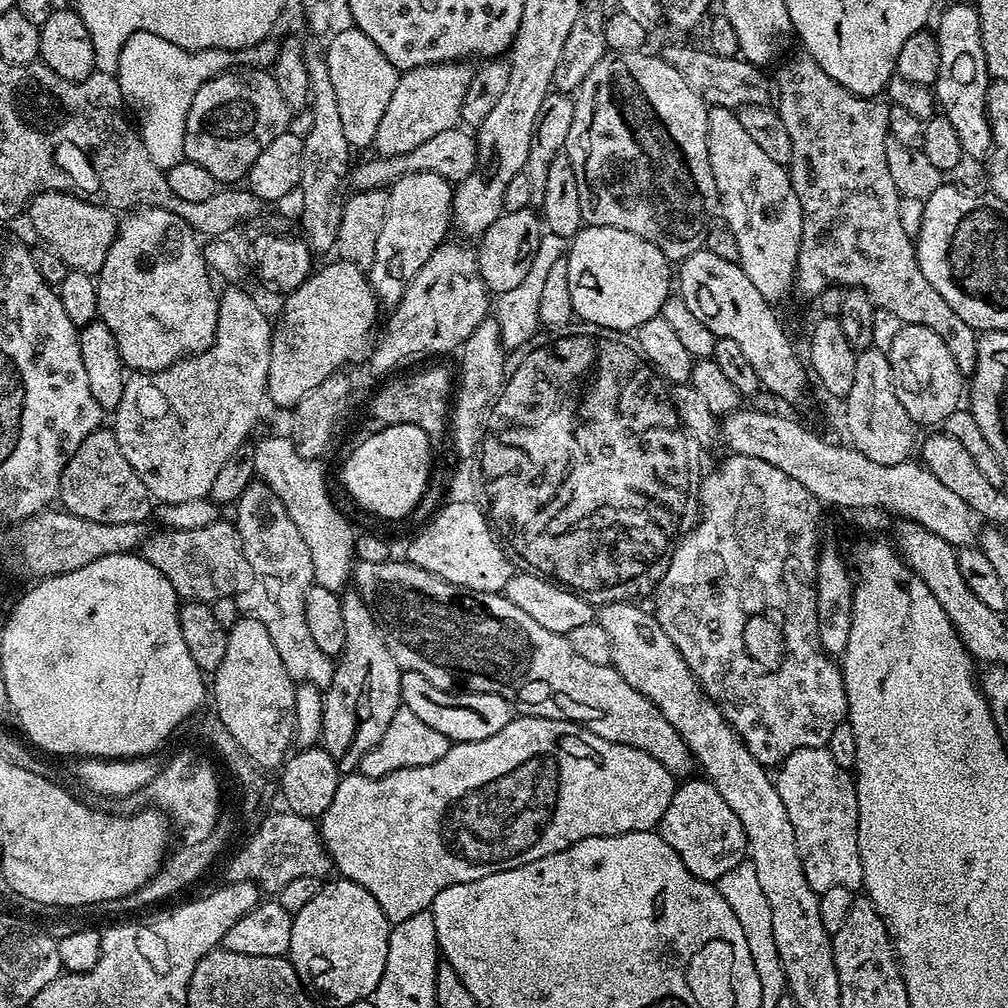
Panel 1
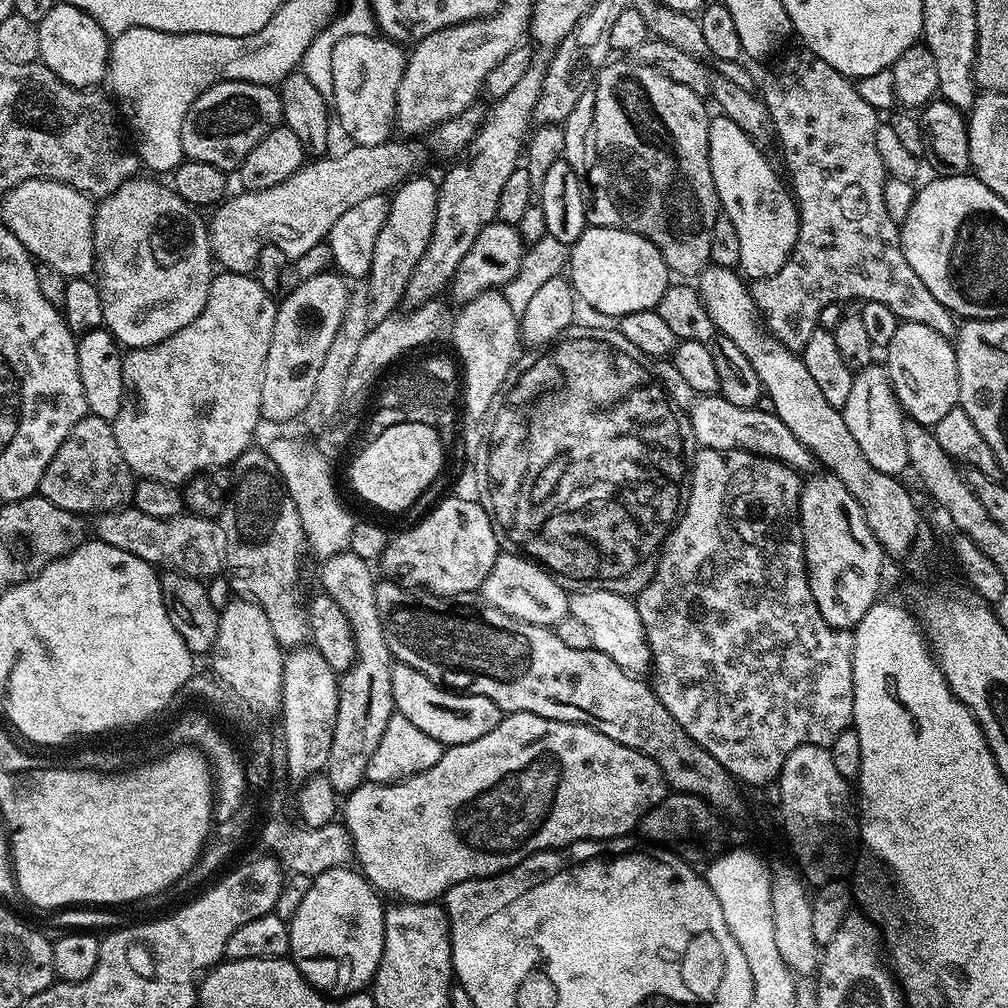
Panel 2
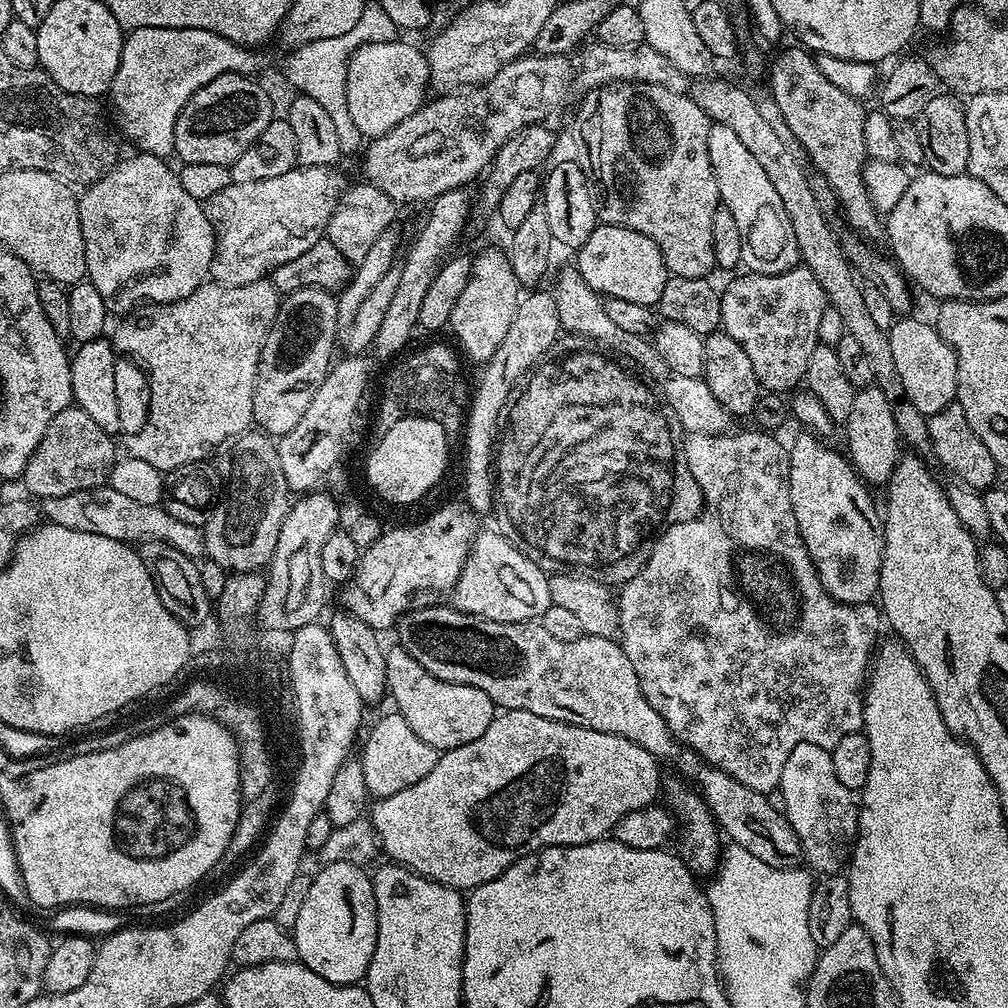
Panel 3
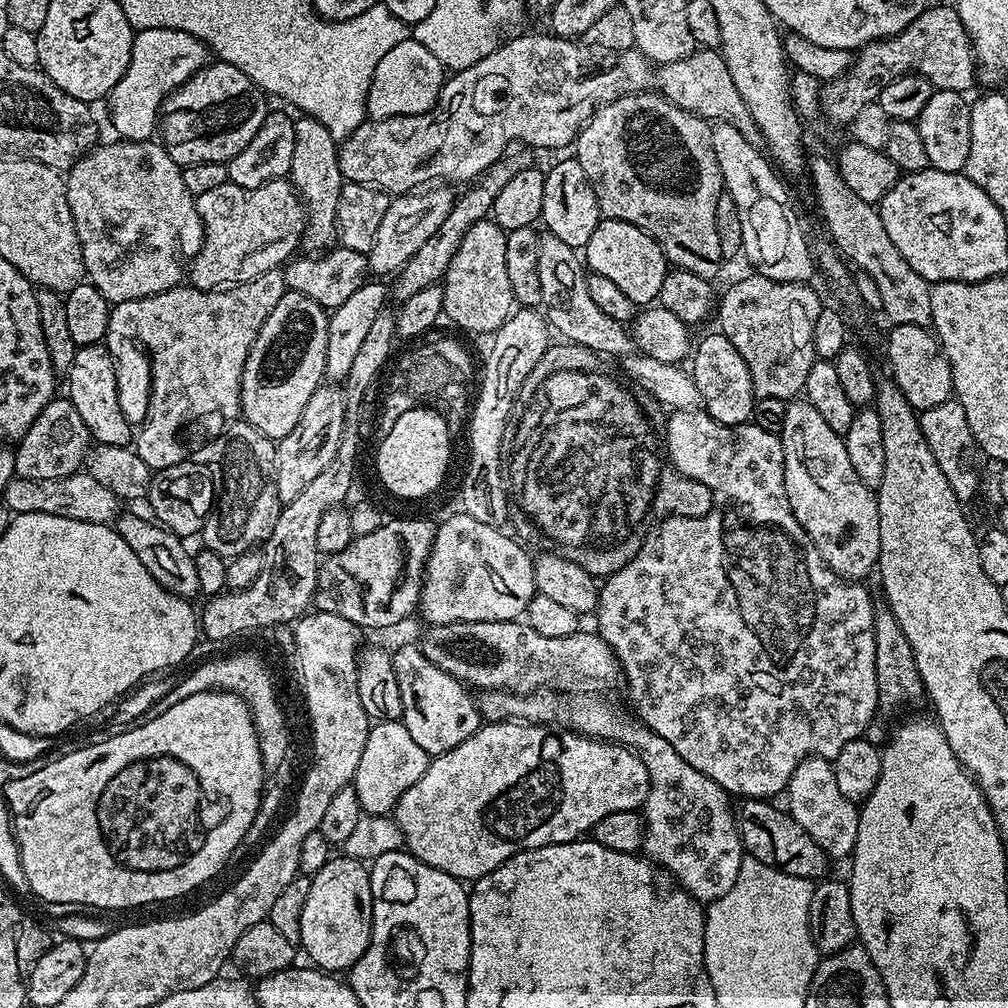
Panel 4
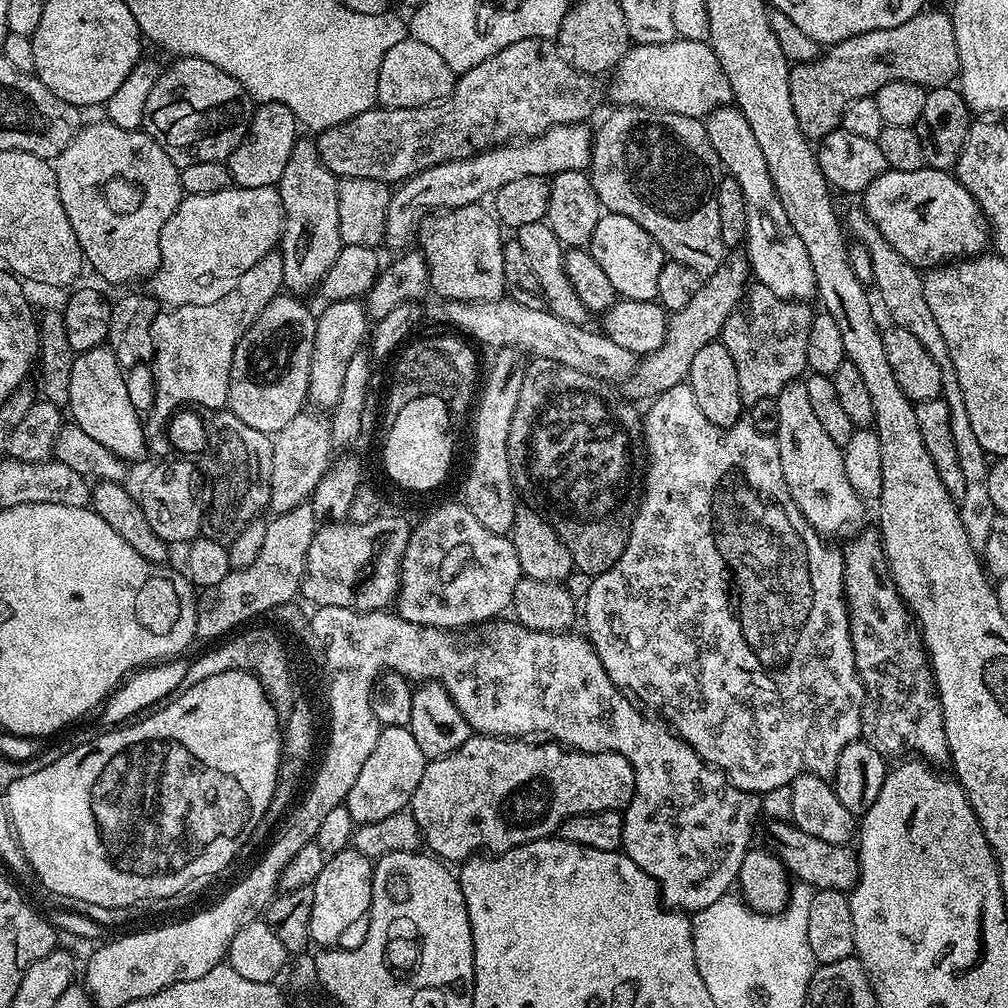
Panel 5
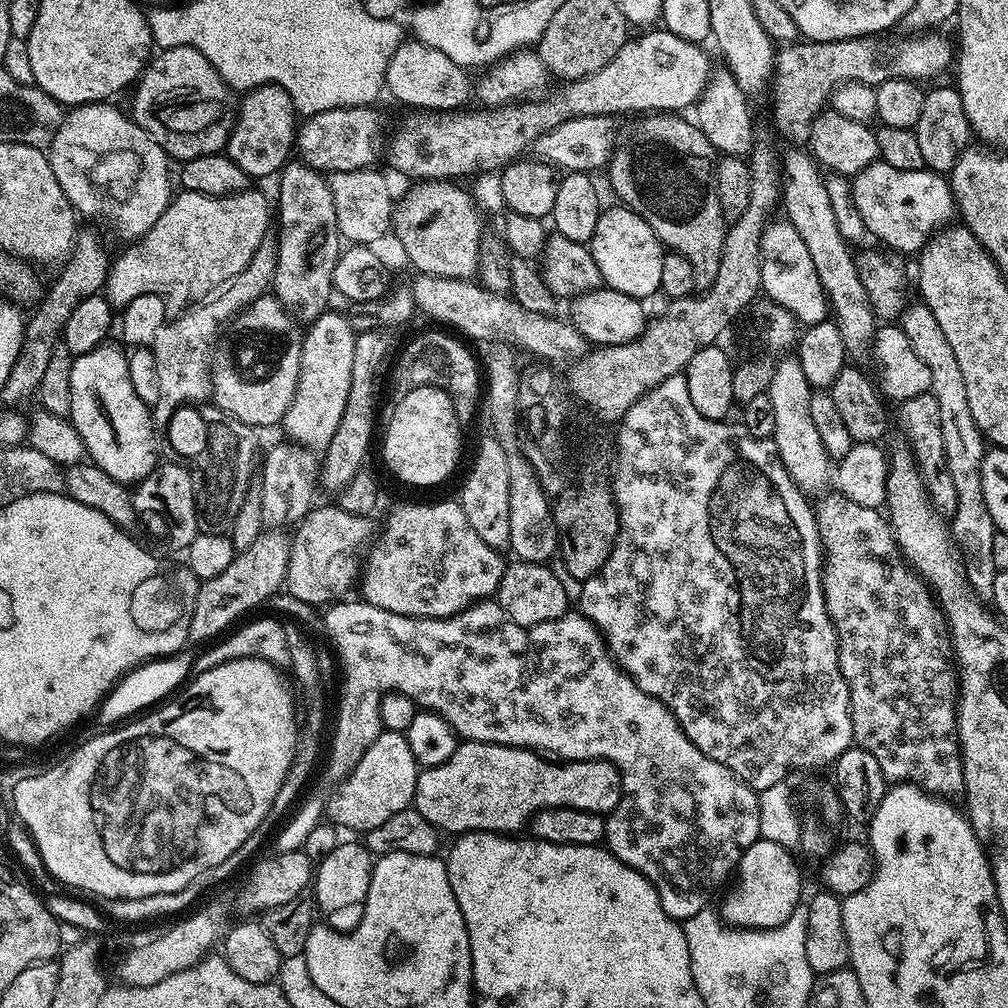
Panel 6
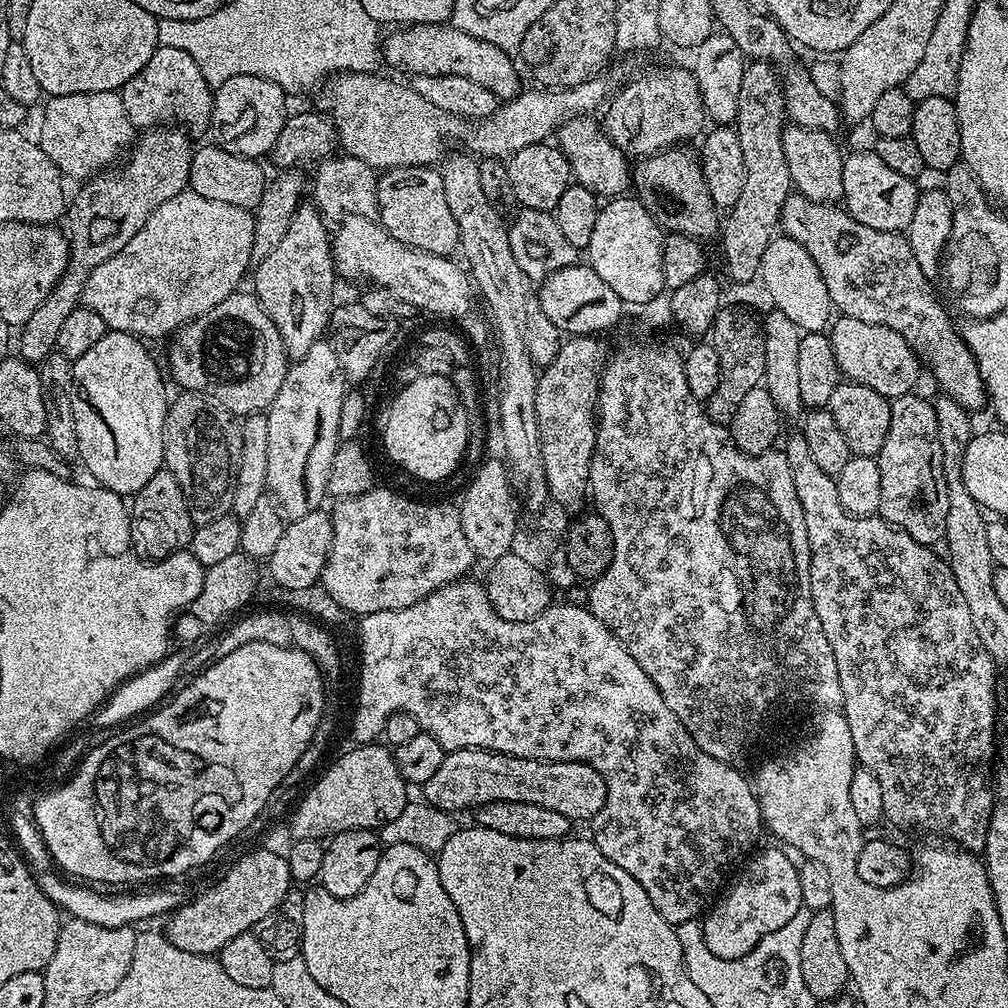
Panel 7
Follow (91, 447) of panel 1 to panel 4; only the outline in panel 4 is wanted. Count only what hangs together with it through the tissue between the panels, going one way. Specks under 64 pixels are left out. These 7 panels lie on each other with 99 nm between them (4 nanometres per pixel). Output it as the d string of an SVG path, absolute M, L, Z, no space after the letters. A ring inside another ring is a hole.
M53 398L40 411L36 421L25 430L23 436L19 437L17 444L20 445L15 445L16 476L21 480L49 480L50 478L62 478L79 472L85 467L86 457L89 455L92 443L93 439L88 432L86 422L82 422L82 414L78 414L78 410L72 405L71 400Z

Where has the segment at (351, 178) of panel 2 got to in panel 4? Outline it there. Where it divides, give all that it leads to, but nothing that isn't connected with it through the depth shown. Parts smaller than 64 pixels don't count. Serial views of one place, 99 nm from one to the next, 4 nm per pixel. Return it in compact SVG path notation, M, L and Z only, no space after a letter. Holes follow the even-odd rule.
M287 179L257 188L226 183L195 197L195 201L196 213L204 224L204 244L191 261L191 283L201 290L245 284L271 268L280 268L304 236L304 206Z

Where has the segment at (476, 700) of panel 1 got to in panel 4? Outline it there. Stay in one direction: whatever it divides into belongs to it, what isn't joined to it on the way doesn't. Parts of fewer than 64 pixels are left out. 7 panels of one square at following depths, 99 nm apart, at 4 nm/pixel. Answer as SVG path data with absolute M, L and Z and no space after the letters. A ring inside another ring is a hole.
M419 643L404 644L392 652L392 665L402 690L404 715L402 722L410 730L410 738L428 752L429 757L441 756L454 750L466 738L470 738L482 727L482 717L477 701L461 681L434 666L420 653Z

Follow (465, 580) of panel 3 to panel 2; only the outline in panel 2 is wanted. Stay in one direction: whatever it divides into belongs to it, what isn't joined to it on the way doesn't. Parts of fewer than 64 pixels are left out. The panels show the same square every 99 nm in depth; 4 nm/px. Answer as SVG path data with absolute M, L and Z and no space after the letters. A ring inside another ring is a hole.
M501 554L496 557L490 574L486 574L482 589L484 601L502 610L502 614L510 614L510 618L518 618L522 622L530 622L543 628L552 628L562 618L569 616L569 593L564 592L565 585L535 560L523 554L515 555Z

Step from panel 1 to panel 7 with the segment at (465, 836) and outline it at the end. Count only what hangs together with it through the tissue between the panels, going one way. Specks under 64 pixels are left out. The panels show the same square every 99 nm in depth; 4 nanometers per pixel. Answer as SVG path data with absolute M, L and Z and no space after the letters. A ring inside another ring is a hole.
M481 748L449 752L442 766L422 785L423 799L443 812L461 814L490 802L534 802L566 814L574 822L591 821L606 802L606 782L592 764L561 760L527 760Z

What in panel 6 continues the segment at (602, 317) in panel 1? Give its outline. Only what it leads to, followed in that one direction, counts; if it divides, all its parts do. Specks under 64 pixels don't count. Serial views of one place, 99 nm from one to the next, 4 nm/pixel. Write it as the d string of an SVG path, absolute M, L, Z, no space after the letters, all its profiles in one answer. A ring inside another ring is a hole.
M623 206L616 208L605 207L598 218L598 226L594 226L594 234L590 241L592 257L600 271L601 281L607 287L618 290L627 296L645 298L644 296L657 295L662 282L662 258L666 251L657 229L651 228L638 214Z

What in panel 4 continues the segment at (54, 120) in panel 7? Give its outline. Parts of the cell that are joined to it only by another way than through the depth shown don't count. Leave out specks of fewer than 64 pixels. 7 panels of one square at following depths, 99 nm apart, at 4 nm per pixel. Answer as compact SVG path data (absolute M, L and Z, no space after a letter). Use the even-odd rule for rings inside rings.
M123 138L115 141L117 144L97 143L88 155L76 161L66 172L66 187L68 190L68 201L70 202L70 214L74 218L74 226L78 230L78 238L82 246L82 258L84 259L84 271L87 279L98 289L101 289L106 299L113 305L123 300L134 299L141 296L157 296L159 292L166 292L169 288L175 288L181 283L180 280L180 252L179 248L188 255L195 257L204 244L204 224L200 215L196 213L196 201L186 190L186 182L182 182L181 165L168 157L168 151L163 143L152 140L125 140Z

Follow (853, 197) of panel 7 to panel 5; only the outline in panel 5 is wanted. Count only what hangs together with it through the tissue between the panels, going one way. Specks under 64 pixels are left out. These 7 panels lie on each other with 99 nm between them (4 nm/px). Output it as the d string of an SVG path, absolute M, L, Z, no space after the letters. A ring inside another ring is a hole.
M925 166L922 170L886 170L870 182L862 194L862 209L881 231L882 237L919 270L931 270L945 262L981 255L990 244L990 225L972 197L951 171Z

